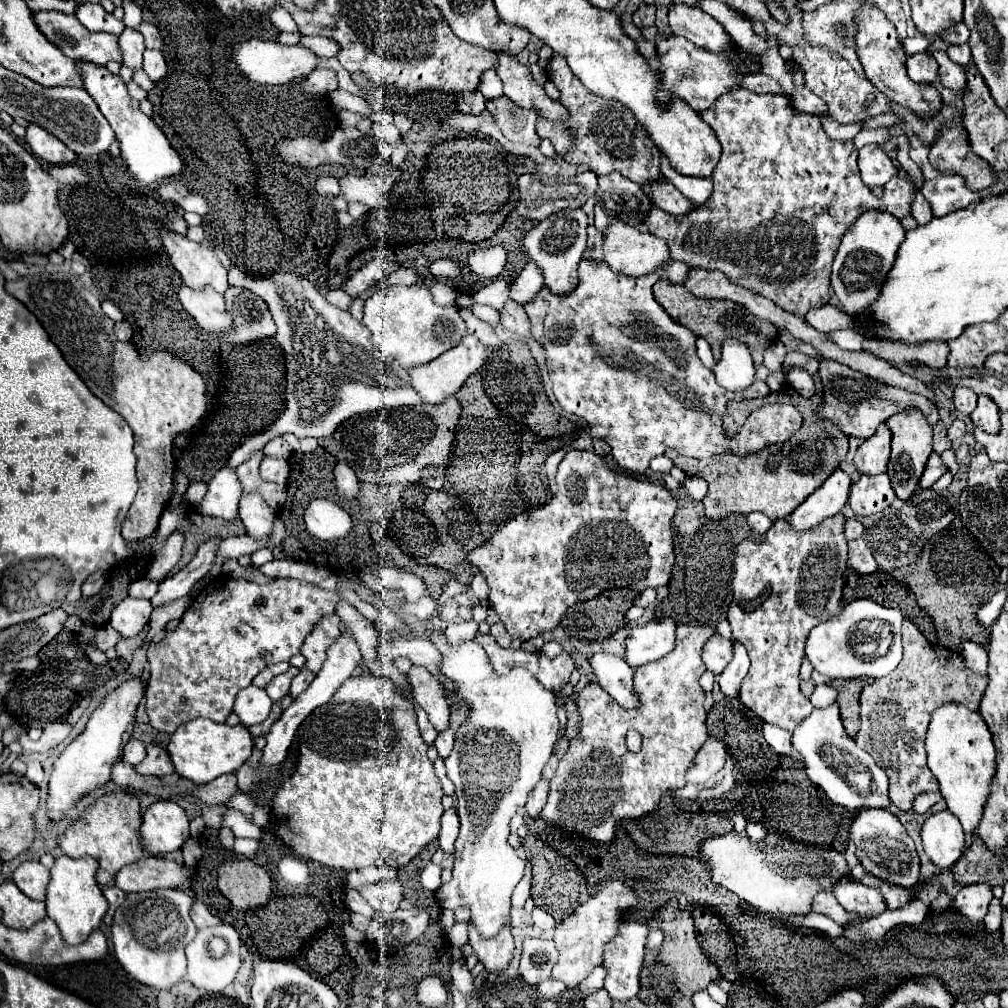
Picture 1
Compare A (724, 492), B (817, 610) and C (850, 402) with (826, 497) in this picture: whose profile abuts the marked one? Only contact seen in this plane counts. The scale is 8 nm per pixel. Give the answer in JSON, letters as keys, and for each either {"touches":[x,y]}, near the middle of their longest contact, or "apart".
{"A":{"touches":[810,493]},"B":{"touches":[812,527]},"C":"apart"}

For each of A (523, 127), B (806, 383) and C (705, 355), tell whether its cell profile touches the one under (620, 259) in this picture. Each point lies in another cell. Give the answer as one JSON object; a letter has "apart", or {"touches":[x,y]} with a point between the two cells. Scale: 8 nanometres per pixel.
{"A":"apart","B":"apart","C":"apart"}

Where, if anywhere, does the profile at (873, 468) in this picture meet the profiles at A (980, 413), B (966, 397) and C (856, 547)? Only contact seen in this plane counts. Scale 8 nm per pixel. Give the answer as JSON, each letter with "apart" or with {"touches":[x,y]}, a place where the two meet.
{"A":"apart","B":"apart","C":"apart"}

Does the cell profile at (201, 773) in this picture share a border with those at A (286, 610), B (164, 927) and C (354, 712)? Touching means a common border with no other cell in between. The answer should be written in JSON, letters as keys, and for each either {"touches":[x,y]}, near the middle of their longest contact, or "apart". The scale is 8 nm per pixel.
{"A":{"touches":[198,717]},"B":"apart","C":"apart"}

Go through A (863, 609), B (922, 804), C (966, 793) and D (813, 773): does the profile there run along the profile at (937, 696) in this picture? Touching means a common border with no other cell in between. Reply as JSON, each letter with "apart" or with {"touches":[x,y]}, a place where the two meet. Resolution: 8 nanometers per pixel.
{"A":{"touches":[901,649]},"B":{"touches":[920,793]},"C":{"touches":[926,735]},"D":{"touches":[877,765]}}

